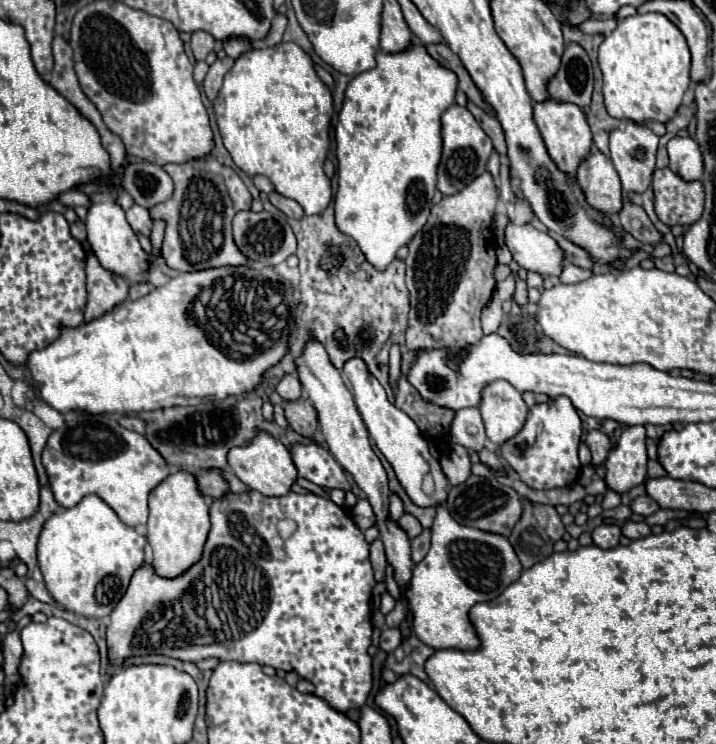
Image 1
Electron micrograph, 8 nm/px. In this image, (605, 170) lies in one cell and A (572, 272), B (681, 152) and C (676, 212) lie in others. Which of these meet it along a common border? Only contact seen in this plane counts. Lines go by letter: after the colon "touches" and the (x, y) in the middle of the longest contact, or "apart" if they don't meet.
A: apart
B: apart
C: apart

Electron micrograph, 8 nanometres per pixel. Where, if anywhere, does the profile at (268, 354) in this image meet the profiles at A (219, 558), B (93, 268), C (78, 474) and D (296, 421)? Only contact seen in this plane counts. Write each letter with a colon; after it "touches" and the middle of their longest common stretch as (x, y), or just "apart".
A: apart
B: touches (106, 311)
C: touches (90, 413)
D: apart

